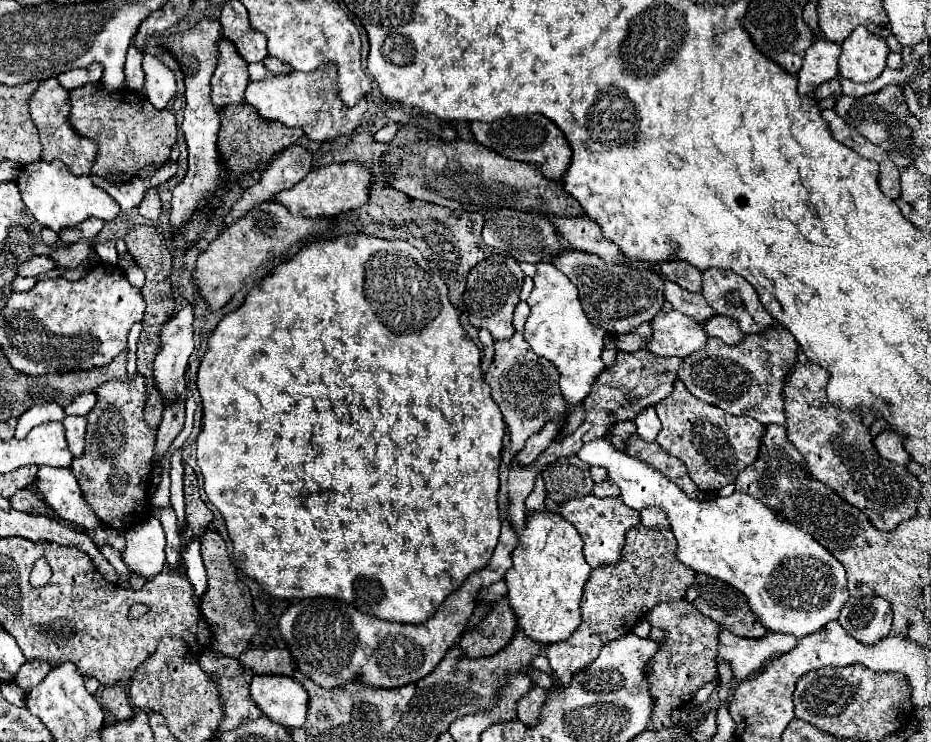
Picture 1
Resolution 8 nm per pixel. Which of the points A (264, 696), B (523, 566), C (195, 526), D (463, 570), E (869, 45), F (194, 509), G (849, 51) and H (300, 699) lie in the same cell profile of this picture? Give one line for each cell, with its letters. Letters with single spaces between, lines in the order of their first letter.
A H
B
C F
D
E G

